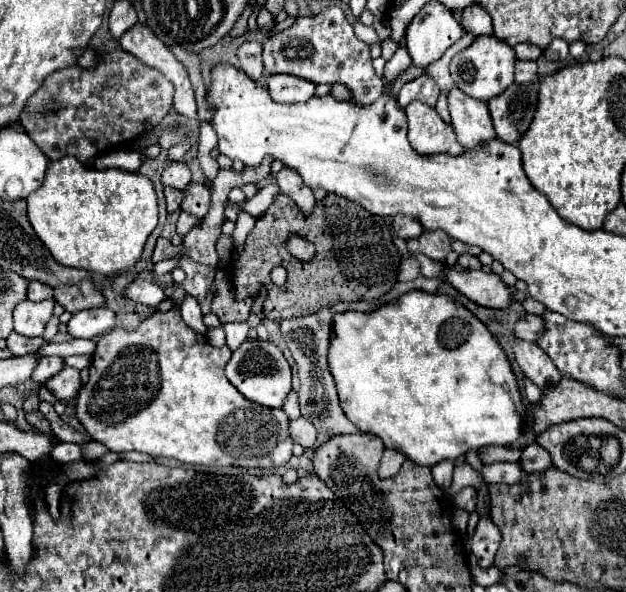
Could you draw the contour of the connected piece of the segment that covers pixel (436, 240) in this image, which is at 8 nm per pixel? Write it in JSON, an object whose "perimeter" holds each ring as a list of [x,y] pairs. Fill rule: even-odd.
{"perimeter":[[[435,230],[435,232],[423,232],[421,236],[407,240],[407,248],[409,252],[417,254],[425,254],[431,260],[443,262],[445,256],[451,252],[451,238],[443,232],[443,230]]]}

